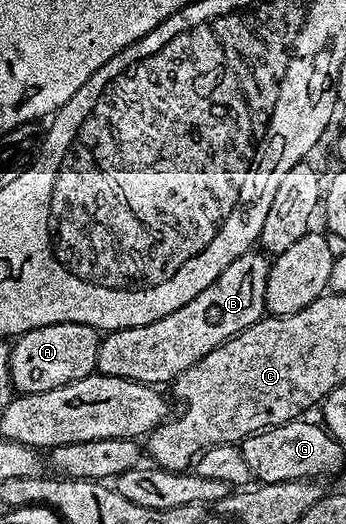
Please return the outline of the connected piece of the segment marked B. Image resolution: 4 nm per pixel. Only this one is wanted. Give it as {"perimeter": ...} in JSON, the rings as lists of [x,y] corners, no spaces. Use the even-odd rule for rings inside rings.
{"perimeter":[[[263,253],[238,256],[194,300],[182,304],[170,316],[125,330],[105,333],[100,340],[96,370],[106,376],[118,376],[149,384],[171,383],[186,368],[198,364],[214,348],[238,332],[250,328],[265,317],[266,276],[270,265]]]}

